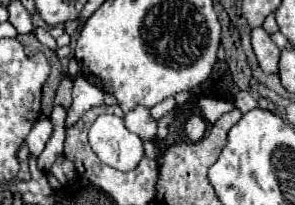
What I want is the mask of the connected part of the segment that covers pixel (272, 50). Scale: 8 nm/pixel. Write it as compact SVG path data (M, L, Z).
M263 27L253 29L251 33L251 43L253 43L253 51L257 55L259 67L265 73L277 73L277 65L279 65L279 49L277 45L271 41L269 33Z

